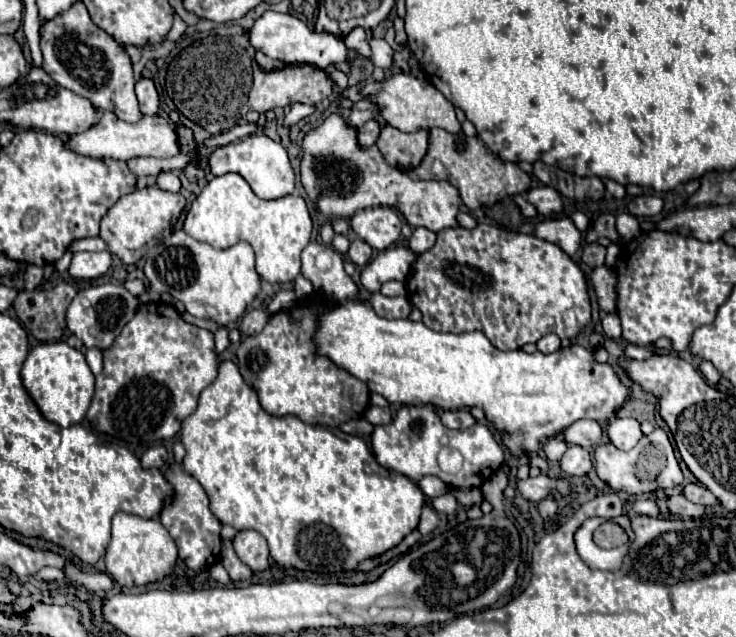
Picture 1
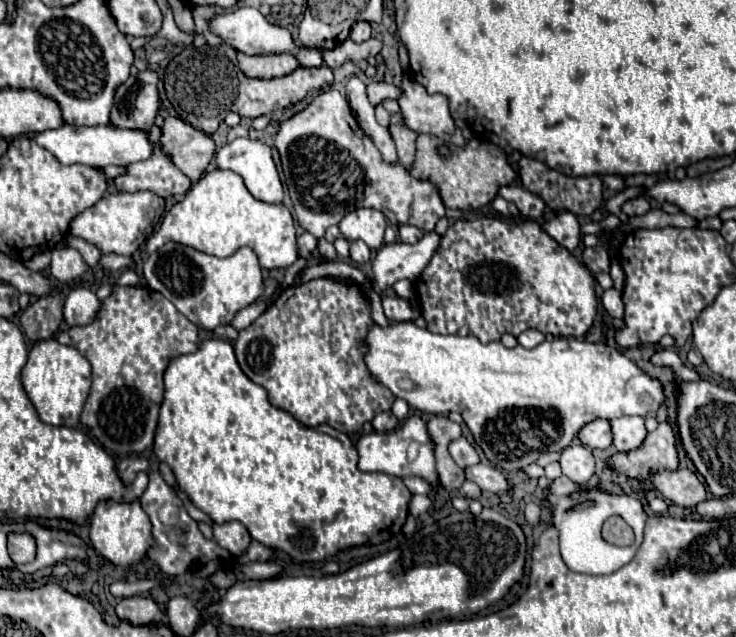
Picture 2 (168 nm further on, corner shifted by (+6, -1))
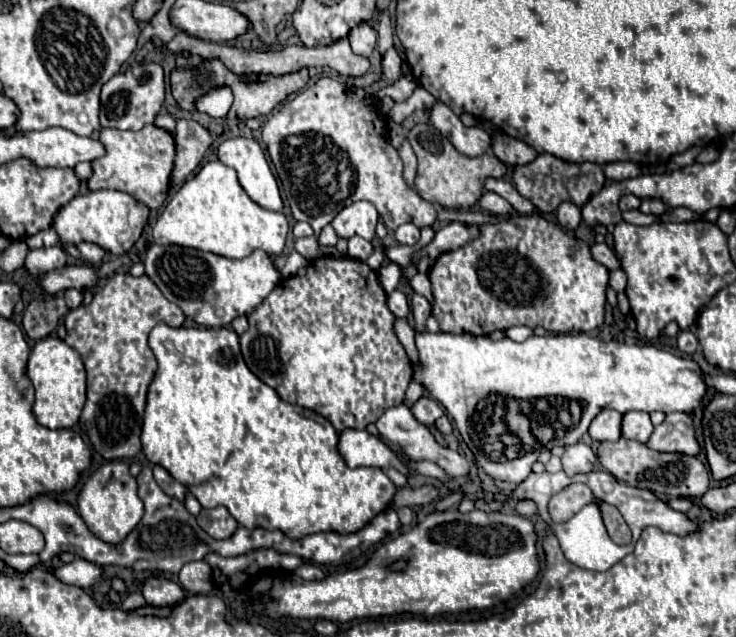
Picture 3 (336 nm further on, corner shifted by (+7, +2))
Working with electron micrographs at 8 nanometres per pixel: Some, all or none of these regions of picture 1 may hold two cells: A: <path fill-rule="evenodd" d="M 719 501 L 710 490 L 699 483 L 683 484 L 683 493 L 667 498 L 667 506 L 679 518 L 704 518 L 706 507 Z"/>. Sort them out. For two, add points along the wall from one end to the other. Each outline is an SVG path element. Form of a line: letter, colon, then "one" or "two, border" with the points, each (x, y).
A: two, border (682, 494), (692, 502), (702, 504), (705, 507)

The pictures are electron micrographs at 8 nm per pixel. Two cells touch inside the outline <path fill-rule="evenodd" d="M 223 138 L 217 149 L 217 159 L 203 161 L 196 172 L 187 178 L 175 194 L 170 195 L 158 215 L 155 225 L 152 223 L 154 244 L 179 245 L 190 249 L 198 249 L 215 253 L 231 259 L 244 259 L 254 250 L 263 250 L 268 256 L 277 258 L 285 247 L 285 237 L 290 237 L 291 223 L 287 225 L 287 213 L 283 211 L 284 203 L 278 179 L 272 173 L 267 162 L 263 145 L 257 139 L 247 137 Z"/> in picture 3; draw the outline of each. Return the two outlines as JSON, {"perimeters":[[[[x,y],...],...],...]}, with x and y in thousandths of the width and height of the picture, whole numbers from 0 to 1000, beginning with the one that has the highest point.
{"perimeters":[[[[310,214],[303,217],[300,228],[295,234],[296,253],[319,265],[325,287],[341,316],[346,316],[357,328],[383,333],[386,319],[382,311],[382,301],[379,301],[378,281],[370,272],[370,265],[367,265],[355,221],[352,218],[349,221],[346,218],[336,218],[336,215],[308,217]]],[[[296,250],[276,253],[266,264],[266,270],[254,279],[246,295],[238,305],[231,306],[215,338],[211,353],[207,350],[209,383],[243,385],[258,391],[269,391],[279,396],[292,397],[314,407],[332,407],[341,400],[345,392],[357,392],[364,402],[376,405],[387,388],[387,372],[394,372],[395,350],[390,353],[391,341],[386,331],[365,331],[341,316],[336,303],[327,294],[319,265],[300,256]]]]}

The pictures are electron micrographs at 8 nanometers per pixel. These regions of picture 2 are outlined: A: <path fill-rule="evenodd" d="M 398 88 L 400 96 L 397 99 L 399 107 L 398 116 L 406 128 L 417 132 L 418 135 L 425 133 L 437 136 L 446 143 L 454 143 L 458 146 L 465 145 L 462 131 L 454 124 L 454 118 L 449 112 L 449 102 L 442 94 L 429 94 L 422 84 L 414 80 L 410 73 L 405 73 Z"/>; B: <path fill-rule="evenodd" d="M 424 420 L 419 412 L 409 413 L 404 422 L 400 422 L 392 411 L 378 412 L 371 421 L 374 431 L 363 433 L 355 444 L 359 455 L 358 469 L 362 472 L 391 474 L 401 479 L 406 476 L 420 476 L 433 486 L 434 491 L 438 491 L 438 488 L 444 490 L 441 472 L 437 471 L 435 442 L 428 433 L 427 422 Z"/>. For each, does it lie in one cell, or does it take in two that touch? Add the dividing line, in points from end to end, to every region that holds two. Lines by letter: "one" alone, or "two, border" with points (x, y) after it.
A: one
B: two, border (400, 422), (389, 431), (374, 431)

